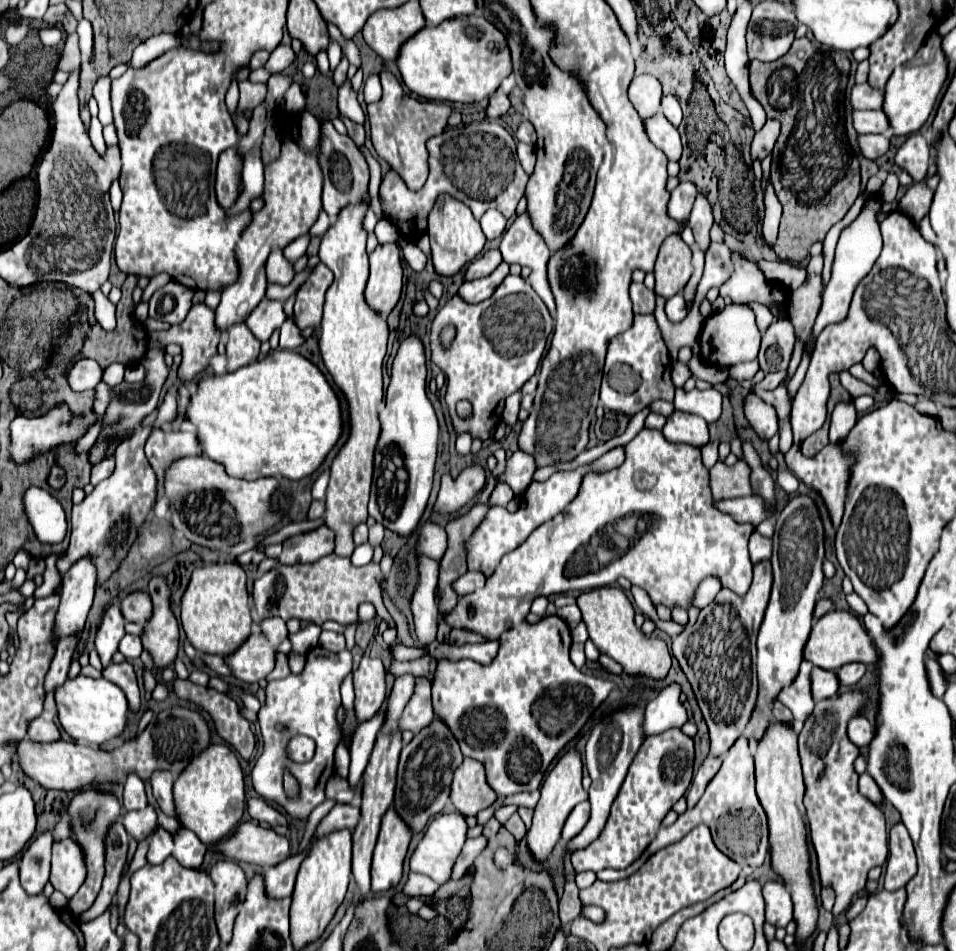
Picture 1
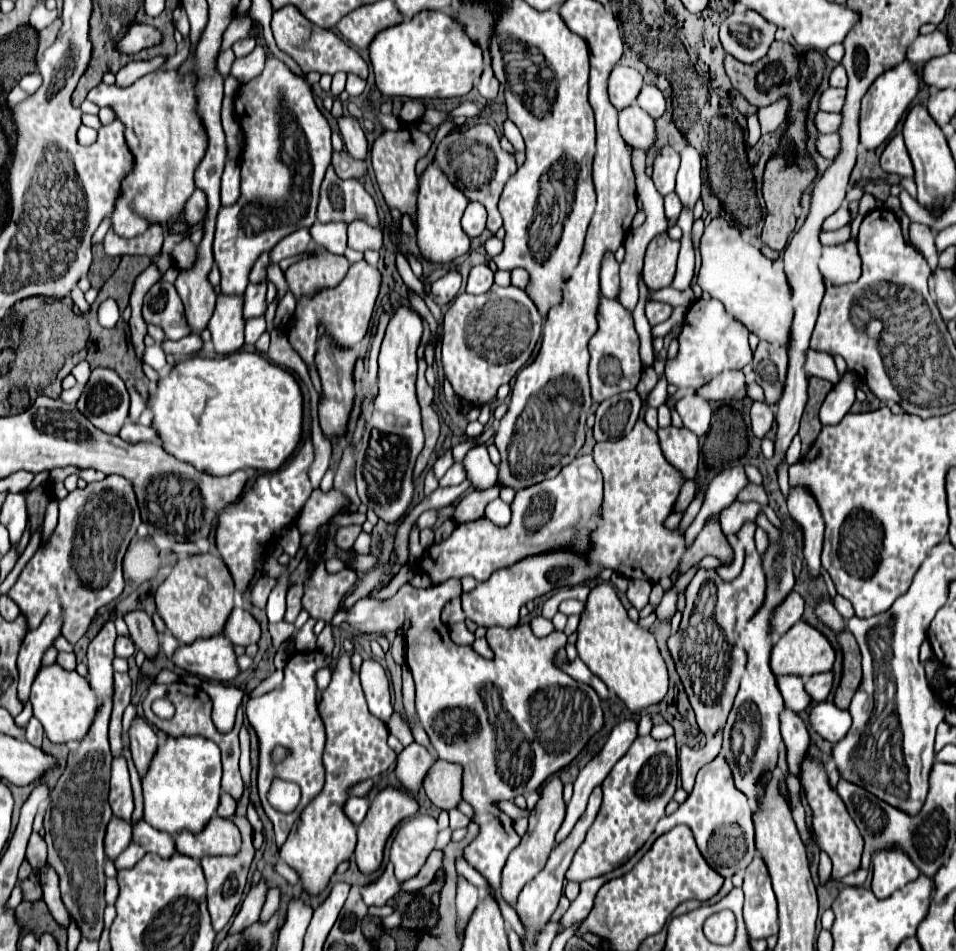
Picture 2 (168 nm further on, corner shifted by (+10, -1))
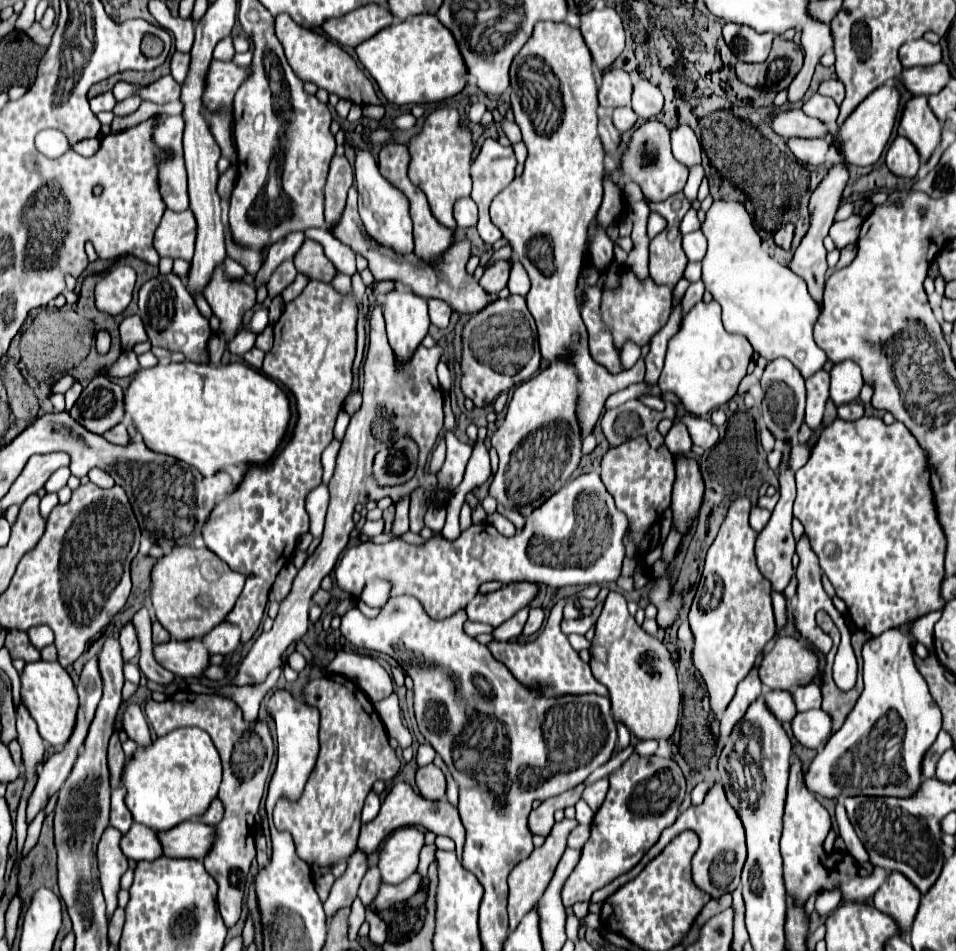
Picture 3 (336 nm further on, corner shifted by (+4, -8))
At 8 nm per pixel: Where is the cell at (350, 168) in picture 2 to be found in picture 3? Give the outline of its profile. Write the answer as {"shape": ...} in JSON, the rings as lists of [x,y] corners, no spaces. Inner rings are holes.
{"shape":[[[334,156],[326,186],[324,186],[324,216],[326,216],[326,228],[334,228],[338,224],[338,218],[342,216],[342,208],[346,206],[346,194],[354,182],[354,170],[352,164],[346,158]]]}

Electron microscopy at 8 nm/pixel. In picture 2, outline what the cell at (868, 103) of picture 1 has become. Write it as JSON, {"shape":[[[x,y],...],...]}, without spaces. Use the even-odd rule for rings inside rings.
{"shape":[[[834,87],[826,89],[820,97],[820,109],[840,113],[840,109],[844,107],[844,93],[846,89],[834,89]]]}

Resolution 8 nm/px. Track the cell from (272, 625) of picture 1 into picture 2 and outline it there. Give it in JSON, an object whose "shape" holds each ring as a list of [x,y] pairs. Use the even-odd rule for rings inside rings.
{"shape":[[[236,607],[232,613],[230,613],[230,619],[226,623],[226,629],[224,629],[224,635],[234,643],[234,645],[252,645],[252,643],[258,643],[260,637],[262,637],[262,627],[260,623],[252,617],[250,611],[242,609],[242,607]]]}

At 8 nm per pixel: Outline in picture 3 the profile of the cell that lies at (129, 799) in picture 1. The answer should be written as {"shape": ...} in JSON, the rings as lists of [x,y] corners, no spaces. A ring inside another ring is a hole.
{"shape":[[[118,786],[116,790],[112,790],[112,806],[110,806],[110,826],[114,826],[116,830],[120,830],[122,834],[126,834],[132,826],[132,814],[124,804],[124,788]]]}

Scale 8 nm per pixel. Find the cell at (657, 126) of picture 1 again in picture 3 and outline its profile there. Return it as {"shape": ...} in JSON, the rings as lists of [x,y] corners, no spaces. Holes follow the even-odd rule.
{"shape":[[[626,106],[626,108],[614,108],[612,120],[614,120],[614,126],[620,132],[626,132],[626,130],[630,130],[636,124],[636,114],[634,114],[634,110],[630,106]]]}

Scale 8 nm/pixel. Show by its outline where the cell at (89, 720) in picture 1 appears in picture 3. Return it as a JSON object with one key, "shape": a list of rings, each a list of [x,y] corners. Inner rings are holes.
{"shape":[[[36,660],[36,662],[26,662],[26,668],[22,670],[20,682],[22,682],[22,690],[20,690],[22,704],[26,706],[26,710],[34,718],[40,736],[50,746],[60,750],[68,742],[68,738],[74,730],[74,724],[76,724],[78,694],[76,694],[76,686],[72,684],[72,678],[58,662]]]}

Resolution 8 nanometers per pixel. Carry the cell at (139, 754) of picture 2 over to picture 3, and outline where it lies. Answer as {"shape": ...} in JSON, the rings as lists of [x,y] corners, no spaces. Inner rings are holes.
{"shape":[[[128,704],[122,710],[122,714],[120,714],[120,728],[128,734],[128,738],[136,740],[138,746],[148,746],[152,742],[146,716],[142,714],[138,704]]]}

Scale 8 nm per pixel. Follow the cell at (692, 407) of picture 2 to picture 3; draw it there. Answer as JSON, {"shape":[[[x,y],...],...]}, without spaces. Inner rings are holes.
{"shape":[[[686,414],[682,418],[682,422],[688,424],[688,430],[690,430],[690,436],[692,436],[694,444],[702,446],[704,450],[712,448],[718,442],[718,438],[720,438],[718,428],[708,418],[696,418],[696,416]]]}

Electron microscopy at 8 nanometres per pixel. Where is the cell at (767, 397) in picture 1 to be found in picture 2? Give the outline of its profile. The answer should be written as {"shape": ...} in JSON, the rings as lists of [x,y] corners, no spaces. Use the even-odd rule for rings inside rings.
{"shape":[[[754,401],[752,409],[750,409],[750,419],[752,419],[752,431],[754,431],[754,435],[762,439],[770,431],[770,427],[774,423],[774,413],[772,413],[772,409],[770,409],[768,403]]]}

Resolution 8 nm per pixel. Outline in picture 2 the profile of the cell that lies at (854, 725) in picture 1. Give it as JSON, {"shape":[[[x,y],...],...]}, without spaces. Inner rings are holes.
{"shape":[[[832,701],[818,703],[812,709],[810,719],[812,719],[812,727],[816,729],[816,733],[820,733],[824,739],[832,743],[842,741],[842,737],[852,727],[852,717],[848,709],[838,709]]]}

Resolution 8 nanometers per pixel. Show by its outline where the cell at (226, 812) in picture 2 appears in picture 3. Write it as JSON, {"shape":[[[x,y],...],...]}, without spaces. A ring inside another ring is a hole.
{"shape":[[[214,798],[214,800],[210,802],[210,808],[208,808],[198,820],[204,822],[204,824],[208,824],[208,826],[218,824],[218,822],[222,820],[222,802],[220,802],[218,798]]]}

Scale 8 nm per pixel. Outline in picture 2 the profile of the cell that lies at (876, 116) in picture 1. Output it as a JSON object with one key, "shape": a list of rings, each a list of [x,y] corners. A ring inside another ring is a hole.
{"shape":[[[820,111],[814,121],[816,121],[816,127],[820,133],[836,133],[836,129],[840,129],[840,113]]]}

